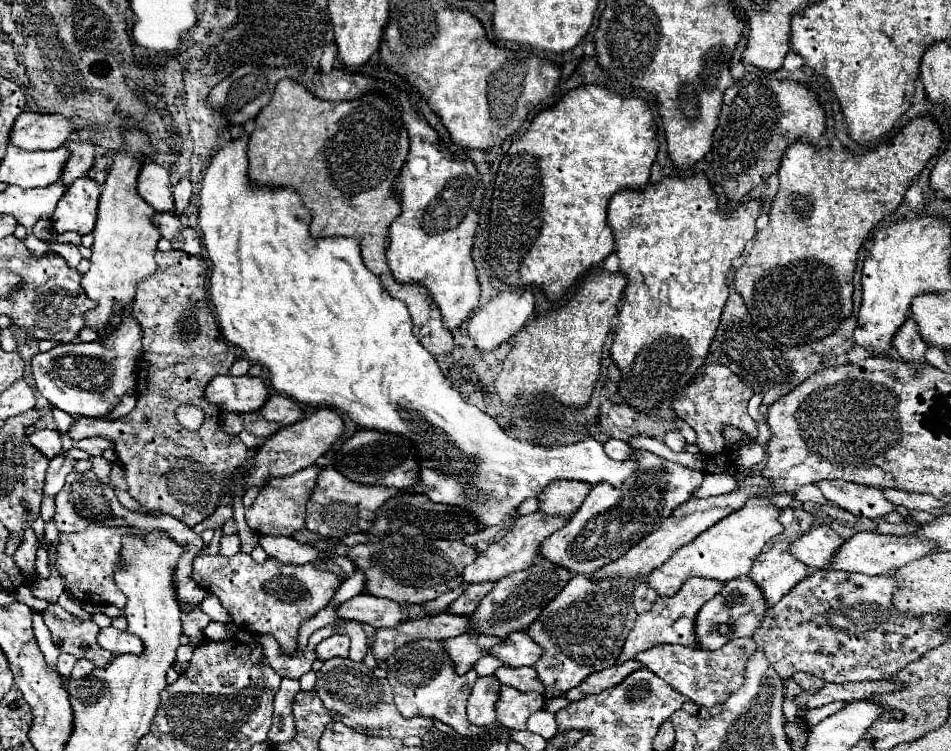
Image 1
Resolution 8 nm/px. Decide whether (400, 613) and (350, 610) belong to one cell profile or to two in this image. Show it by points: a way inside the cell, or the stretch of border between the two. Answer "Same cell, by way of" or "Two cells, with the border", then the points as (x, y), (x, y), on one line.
Same cell, by way of (358, 604)

